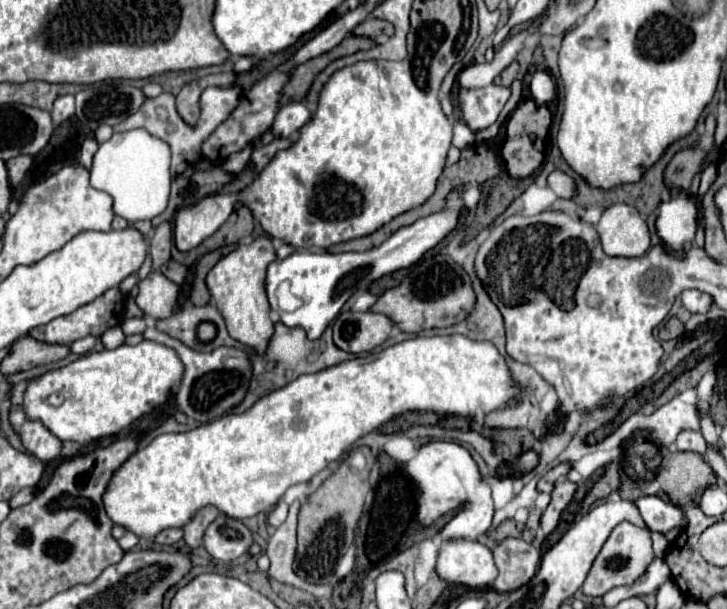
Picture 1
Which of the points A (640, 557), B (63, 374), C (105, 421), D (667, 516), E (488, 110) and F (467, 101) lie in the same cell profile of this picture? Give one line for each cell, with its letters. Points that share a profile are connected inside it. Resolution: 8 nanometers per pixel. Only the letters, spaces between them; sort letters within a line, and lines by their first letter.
A
B C
D
E F

